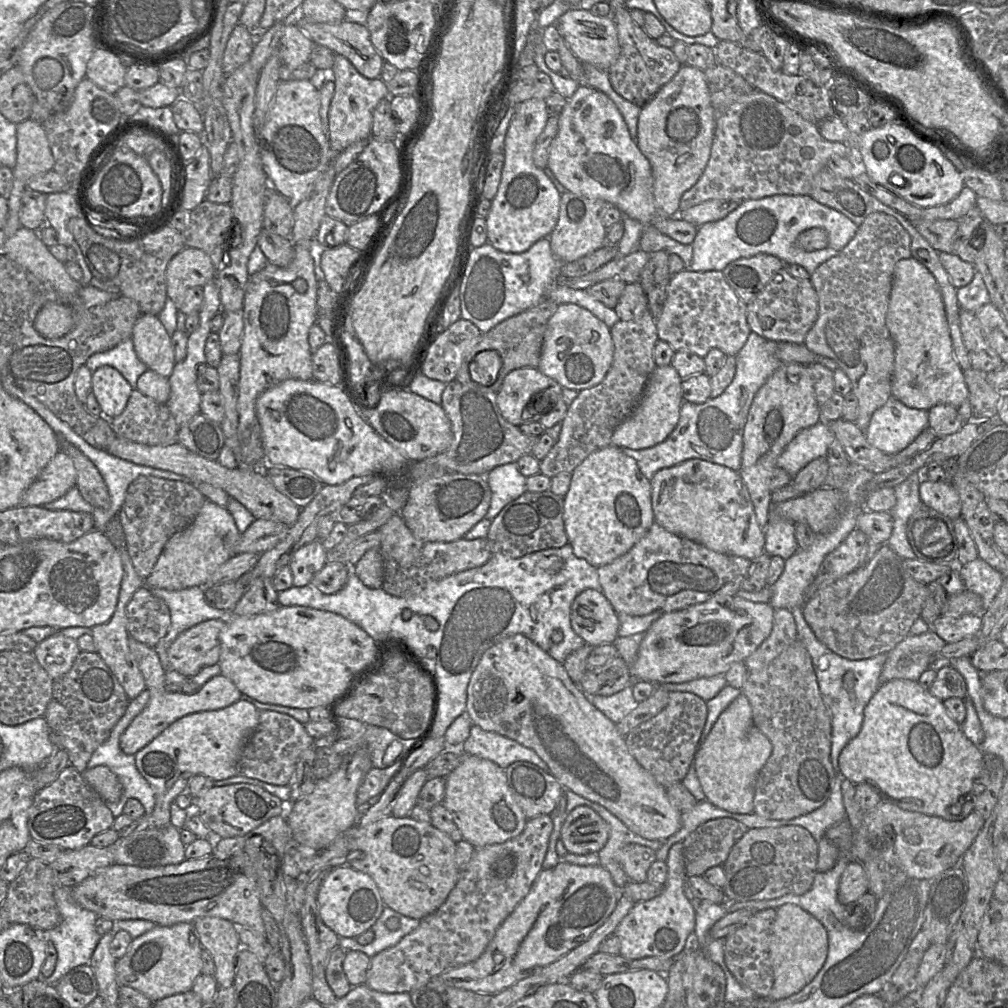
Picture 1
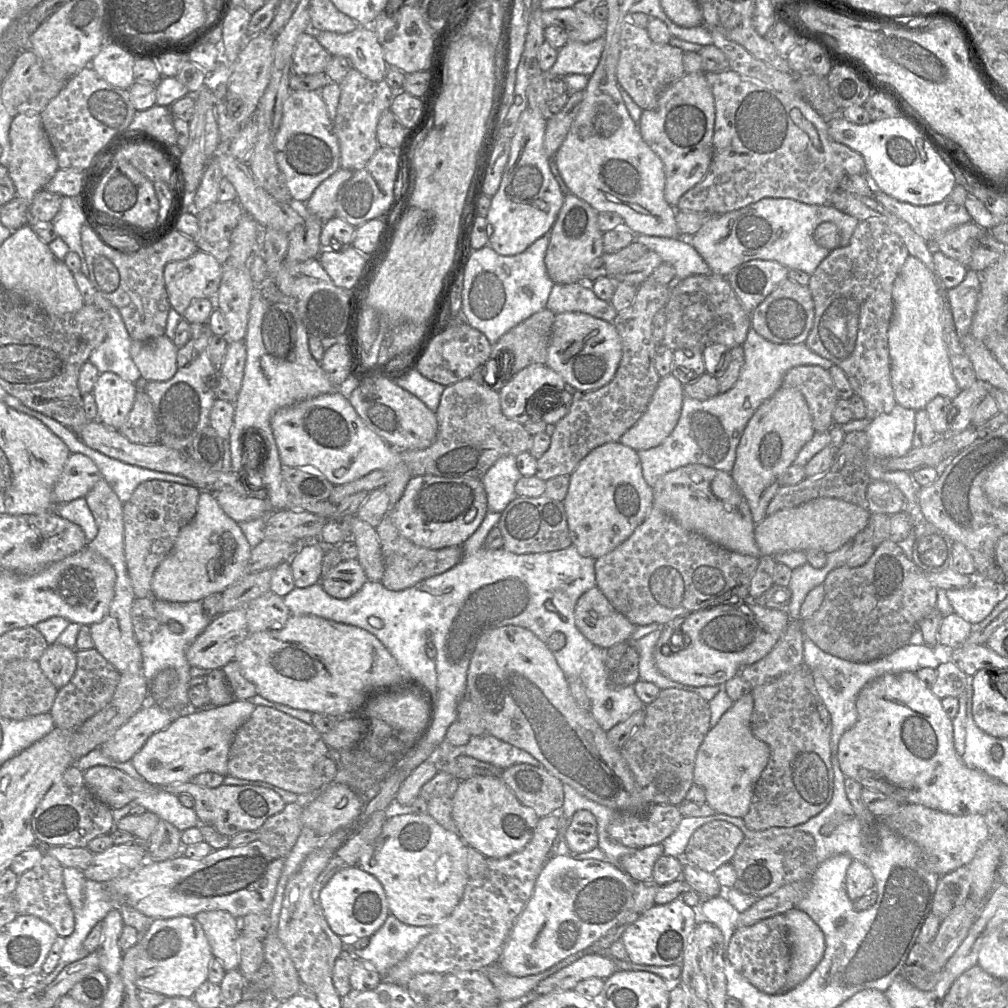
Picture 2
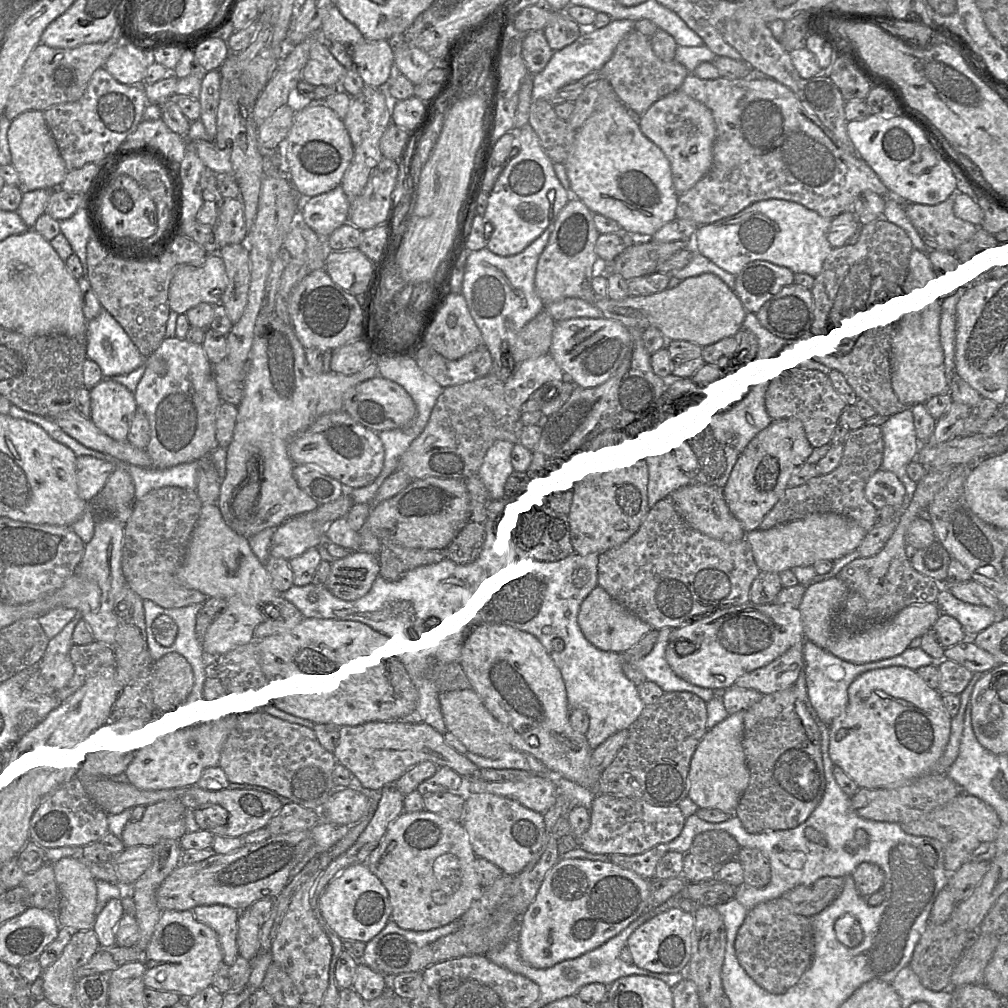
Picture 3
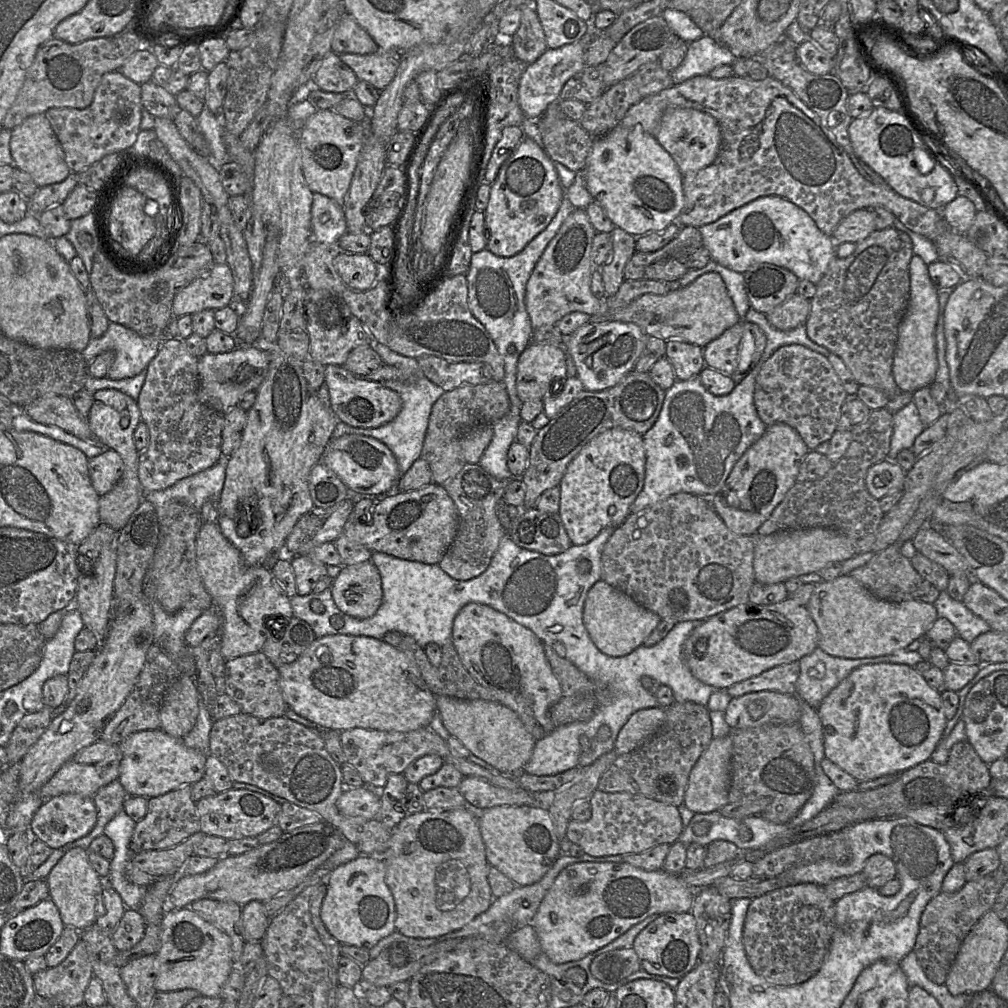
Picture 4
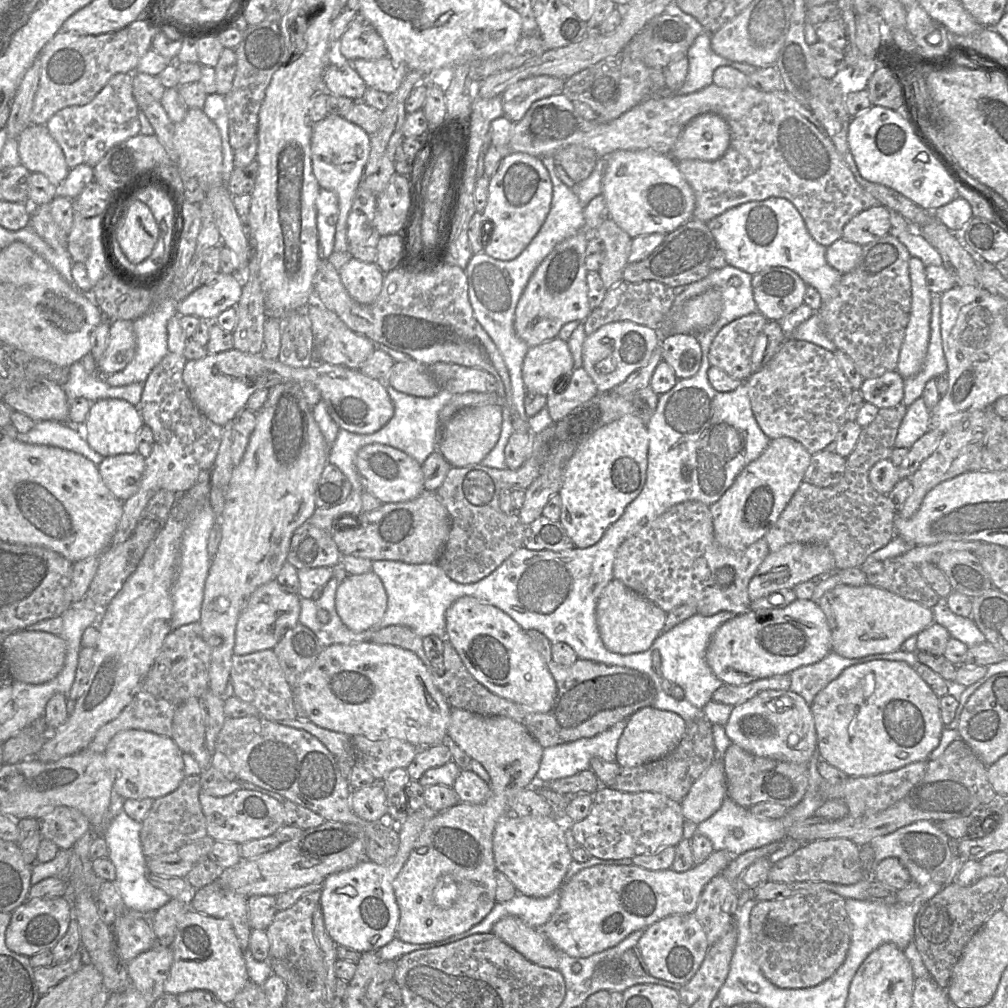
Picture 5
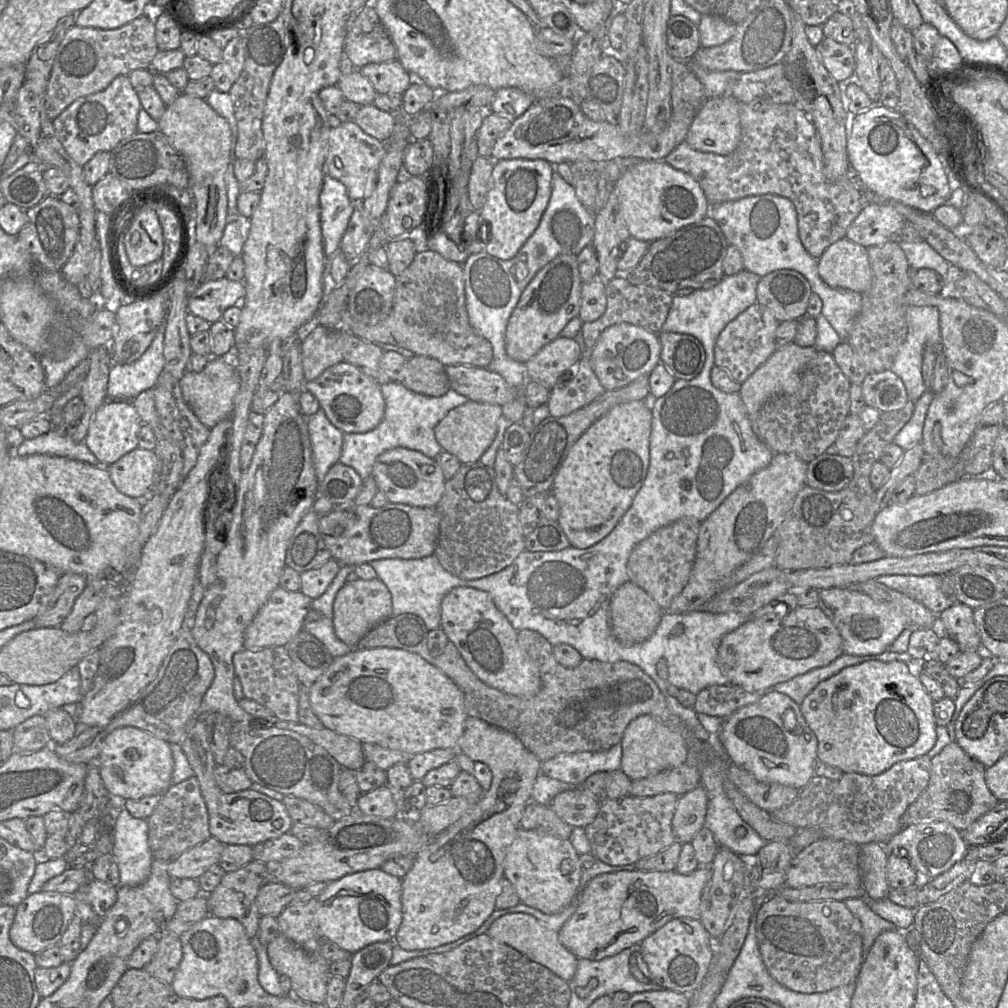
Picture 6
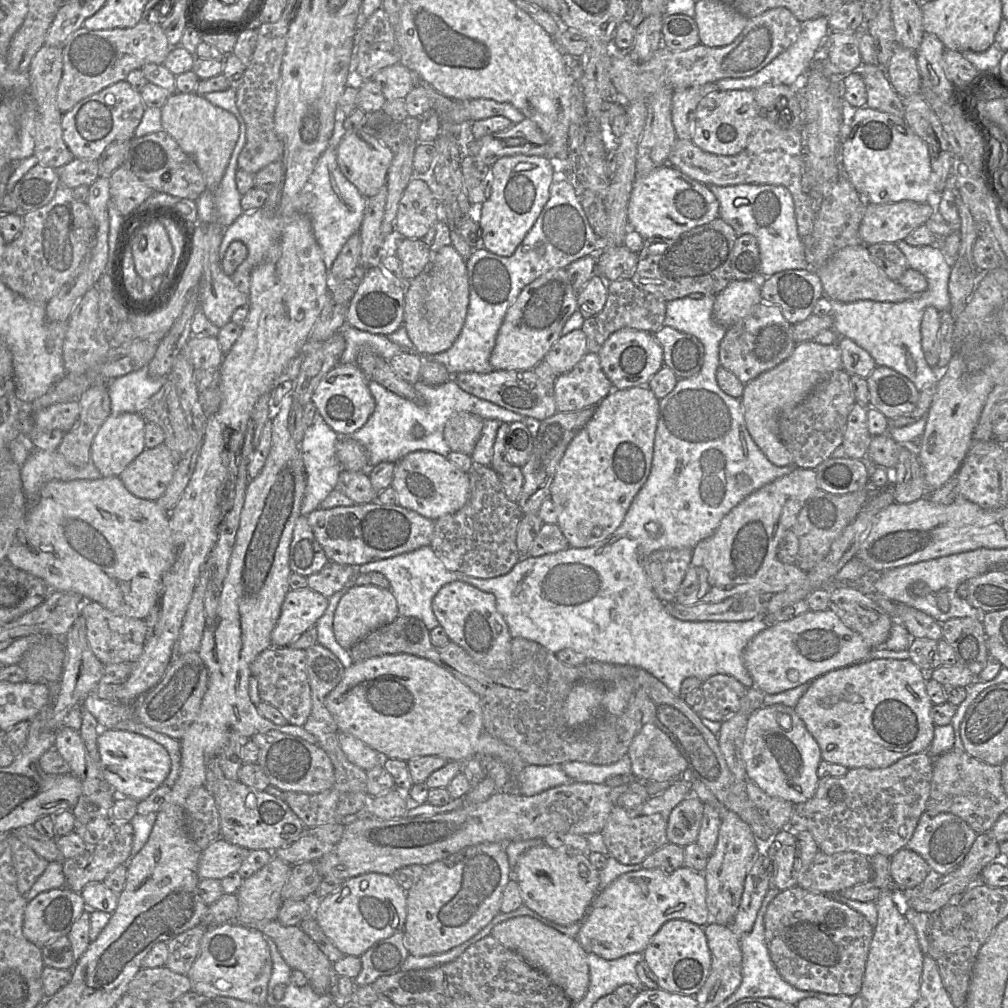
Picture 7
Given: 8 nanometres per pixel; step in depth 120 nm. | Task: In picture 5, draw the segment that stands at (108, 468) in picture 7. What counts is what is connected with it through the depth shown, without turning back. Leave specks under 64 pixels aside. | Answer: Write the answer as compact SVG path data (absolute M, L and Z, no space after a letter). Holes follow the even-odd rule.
M108 398L91 403L82 432L90 447L103 457L137 452L137 434L144 425L138 407L121 399Z

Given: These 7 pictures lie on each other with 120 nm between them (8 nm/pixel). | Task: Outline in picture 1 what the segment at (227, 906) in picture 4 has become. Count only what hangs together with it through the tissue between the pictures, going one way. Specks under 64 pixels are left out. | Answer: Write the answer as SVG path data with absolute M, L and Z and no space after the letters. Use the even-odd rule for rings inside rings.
M202 917L194 922L202 948L213 957L214 978L219 987L234 984L238 953L241 949L239 927L220 917Z

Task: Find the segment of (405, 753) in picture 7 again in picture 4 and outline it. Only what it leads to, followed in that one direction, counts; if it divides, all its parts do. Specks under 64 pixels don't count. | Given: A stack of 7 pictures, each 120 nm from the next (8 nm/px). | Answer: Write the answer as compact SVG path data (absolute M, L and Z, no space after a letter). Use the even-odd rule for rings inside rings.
M342 634L320 637L296 661L279 667L278 672L288 708L324 730L364 728L409 732L429 727L437 711L436 696L427 687L414 660L382 639Z

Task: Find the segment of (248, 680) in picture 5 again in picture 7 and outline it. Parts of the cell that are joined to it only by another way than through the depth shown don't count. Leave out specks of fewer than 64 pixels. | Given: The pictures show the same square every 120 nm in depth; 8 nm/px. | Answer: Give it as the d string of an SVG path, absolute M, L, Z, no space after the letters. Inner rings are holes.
M271 646L262 651L250 665L252 677L257 680L262 702L278 709L289 724L303 726L311 712L311 689L307 675L306 651Z

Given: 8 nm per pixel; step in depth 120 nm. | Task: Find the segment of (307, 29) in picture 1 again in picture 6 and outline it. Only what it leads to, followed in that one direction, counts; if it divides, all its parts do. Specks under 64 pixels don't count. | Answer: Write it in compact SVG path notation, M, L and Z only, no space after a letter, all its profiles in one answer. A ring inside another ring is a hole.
M398 60L369 63L358 70L380 94L403 95L411 84L409 72Z

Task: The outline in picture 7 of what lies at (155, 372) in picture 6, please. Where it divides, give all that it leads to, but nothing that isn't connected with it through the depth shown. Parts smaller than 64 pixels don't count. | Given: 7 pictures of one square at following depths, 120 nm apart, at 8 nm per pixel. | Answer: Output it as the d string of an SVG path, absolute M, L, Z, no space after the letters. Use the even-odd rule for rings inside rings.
M147 366L106 383L112 414L141 414L150 398L158 392L166 377L152 377Z

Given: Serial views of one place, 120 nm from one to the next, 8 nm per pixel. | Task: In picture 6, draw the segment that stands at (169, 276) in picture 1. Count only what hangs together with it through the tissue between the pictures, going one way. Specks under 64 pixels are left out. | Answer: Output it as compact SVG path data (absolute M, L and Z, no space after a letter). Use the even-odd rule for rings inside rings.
M226 277L202 282L188 297L187 311L210 324L219 320L230 307L240 305L245 296L242 281L232 281Z

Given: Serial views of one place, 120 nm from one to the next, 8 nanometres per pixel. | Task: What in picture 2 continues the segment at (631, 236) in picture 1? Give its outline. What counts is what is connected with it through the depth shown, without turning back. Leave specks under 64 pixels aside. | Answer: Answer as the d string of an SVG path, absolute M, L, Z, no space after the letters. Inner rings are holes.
M636 234L636 241L656 252L663 262L675 269L675 276L681 279L692 275L708 275L711 270L704 259L687 240L688 238L667 238Z

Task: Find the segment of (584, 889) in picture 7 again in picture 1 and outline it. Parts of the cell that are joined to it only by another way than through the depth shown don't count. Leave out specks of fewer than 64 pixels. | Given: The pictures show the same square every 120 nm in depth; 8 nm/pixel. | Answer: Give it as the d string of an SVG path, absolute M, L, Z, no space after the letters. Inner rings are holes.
M465 753L459 766L445 778L442 804L463 839L474 848L506 842L521 834L527 824L524 812L509 789L505 770L490 760Z

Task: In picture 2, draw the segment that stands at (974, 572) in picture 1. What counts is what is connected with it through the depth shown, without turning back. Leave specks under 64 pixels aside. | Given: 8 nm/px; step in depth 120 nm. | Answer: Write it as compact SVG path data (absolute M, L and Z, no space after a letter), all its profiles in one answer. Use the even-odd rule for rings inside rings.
M977 572L969 577L971 584L968 587L946 590L946 596L954 613L974 625L992 612L1003 594L1003 586Z

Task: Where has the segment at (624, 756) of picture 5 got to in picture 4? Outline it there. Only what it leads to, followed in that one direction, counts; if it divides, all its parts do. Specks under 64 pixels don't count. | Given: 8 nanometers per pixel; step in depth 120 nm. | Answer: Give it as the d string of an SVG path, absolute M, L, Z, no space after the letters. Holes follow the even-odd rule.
M662 707L636 711L621 728L613 750L618 756L635 750L659 729L664 719L665 708Z

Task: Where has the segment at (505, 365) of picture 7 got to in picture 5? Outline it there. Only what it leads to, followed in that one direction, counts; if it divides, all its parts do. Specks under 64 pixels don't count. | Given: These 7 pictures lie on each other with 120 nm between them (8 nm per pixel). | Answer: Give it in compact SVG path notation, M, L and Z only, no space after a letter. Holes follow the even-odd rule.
M584 229L558 243L530 277L519 298L514 316L515 332L528 347L537 346L557 337L563 325L571 321L583 322L592 311L588 301L586 281L588 271L585 267L585 251L590 235L591 232Z

